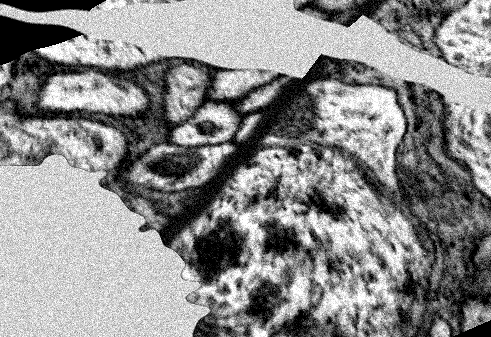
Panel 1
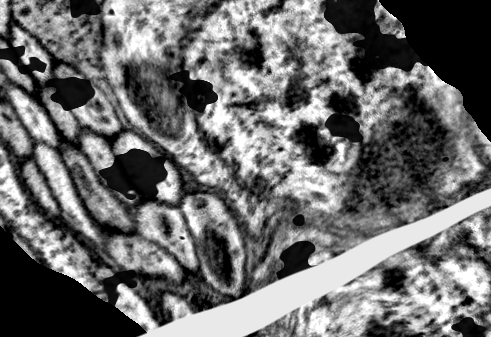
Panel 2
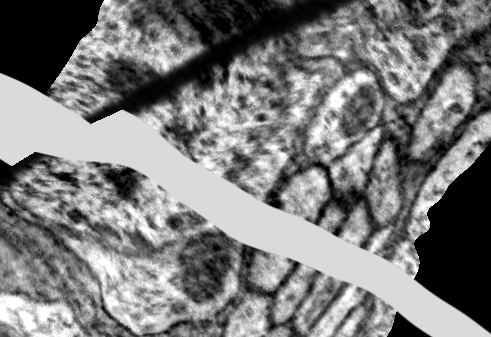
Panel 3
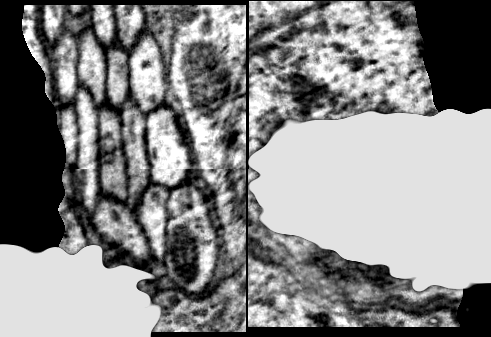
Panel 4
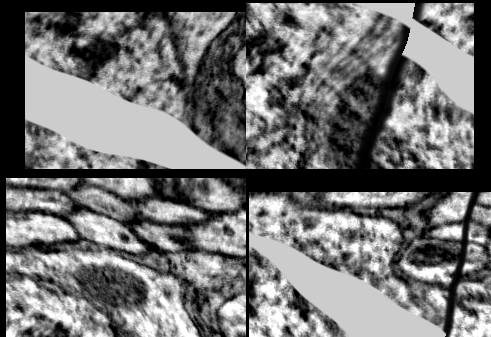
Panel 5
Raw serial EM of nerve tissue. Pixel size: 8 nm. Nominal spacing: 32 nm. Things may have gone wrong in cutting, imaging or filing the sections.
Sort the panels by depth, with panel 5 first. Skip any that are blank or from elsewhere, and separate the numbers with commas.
5, 4, 3, 2, 1

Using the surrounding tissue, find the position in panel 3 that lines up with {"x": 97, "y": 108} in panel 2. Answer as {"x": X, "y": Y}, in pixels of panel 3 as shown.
{"x": 242, "y": 319}

